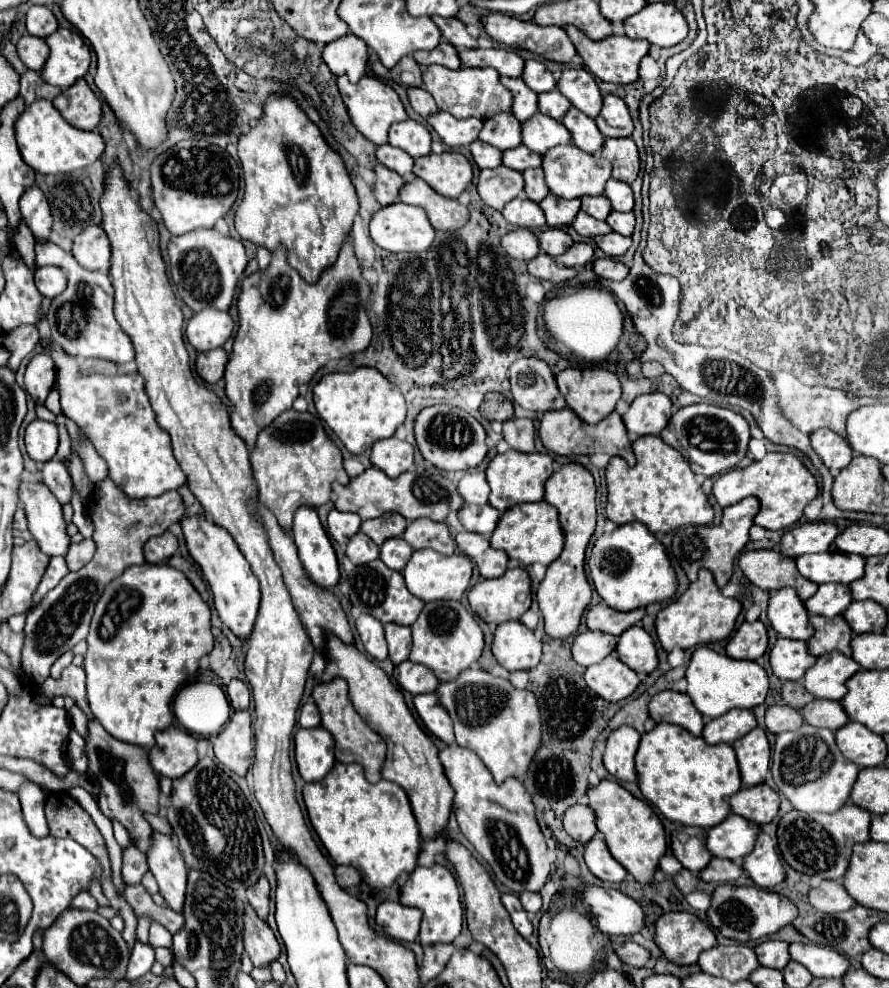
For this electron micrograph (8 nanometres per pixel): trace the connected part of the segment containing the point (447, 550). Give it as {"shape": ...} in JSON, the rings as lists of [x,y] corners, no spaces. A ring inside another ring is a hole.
{"shape":[[[415,519],[407,525],[403,539],[413,549],[433,549],[443,555],[453,555],[455,541],[451,539],[451,533],[445,523],[435,523],[431,519]]]}

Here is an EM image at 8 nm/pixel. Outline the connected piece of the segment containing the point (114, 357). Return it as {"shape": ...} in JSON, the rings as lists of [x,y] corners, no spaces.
{"shape":[[[37,241],[35,243],[35,267],[43,265],[55,265],[63,269],[67,275],[67,301],[75,303],[75,317],[77,317],[77,337],[71,337],[71,355],[75,357],[99,357],[107,361],[115,361],[117,365],[123,365],[133,359],[133,343],[129,335],[119,327],[115,315],[113,315],[113,285],[111,279],[105,273],[99,271],[87,271],[83,269],[71,253],[65,253],[59,245],[53,241]]]}

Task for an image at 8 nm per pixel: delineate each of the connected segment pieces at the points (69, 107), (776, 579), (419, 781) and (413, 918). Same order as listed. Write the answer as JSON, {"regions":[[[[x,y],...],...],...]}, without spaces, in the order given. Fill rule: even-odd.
{"regions":[[[[79,79],[75,85],[61,91],[53,103],[65,121],[77,129],[93,131],[101,119],[101,101],[85,79]]],[[[771,549],[745,551],[739,557],[739,567],[753,585],[765,591],[795,587],[803,601],[807,601],[817,591],[817,585],[807,581],[797,571],[795,559],[785,557],[781,551]]],[[[327,637],[327,669],[323,673],[323,681],[331,681],[333,677],[343,677],[347,681],[349,697],[357,713],[387,743],[383,779],[397,783],[399,787],[405,789],[411,801],[413,815],[419,823],[421,837],[435,839],[437,835],[443,833],[453,807],[451,785],[447,785],[447,777],[443,777],[443,767],[439,765],[437,747],[417,725],[409,707],[405,705],[403,693],[389,681],[383,669],[379,669],[373,661],[369,661],[357,647],[343,645],[339,637]]],[[[383,901],[377,907],[377,927],[383,929],[385,935],[397,941],[415,941],[419,935],[423,913],[415,907],[405,907],[397,901]]]]}

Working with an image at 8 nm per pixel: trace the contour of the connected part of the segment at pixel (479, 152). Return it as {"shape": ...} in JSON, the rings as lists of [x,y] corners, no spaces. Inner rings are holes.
{"shape":[[[473,141],[471,143],[471,155],[473,155],[475,163],[481,169],[495,169],[495,167],[503,165],[503,161],[501,161],[503,151],[501,149],[495,149],[493,145],[487,145],[483,141]]]}

